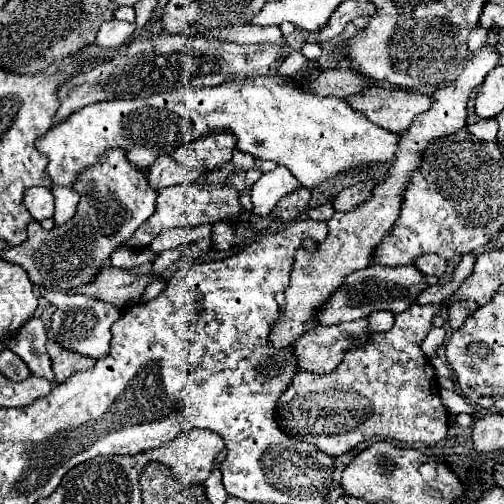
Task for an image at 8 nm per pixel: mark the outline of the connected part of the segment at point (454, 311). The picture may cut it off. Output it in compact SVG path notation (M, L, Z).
M454 302L454 304L450 304L448 306L448 316L450 316L450 326L452 326L452 330L458 330L464 322L466 322L466 318L470 316L470 314L474 314L478 310L478 304L476 302Z

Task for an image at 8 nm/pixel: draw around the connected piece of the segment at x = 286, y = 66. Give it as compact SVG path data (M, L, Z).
M290 50L290 54L286 56L286 60L282 62L282 66L278 68L278 74L282 74L282 76L296 74L304 64L306 64L306 58L304 58L300 52L296 52L296 50L292 52L292 50Z

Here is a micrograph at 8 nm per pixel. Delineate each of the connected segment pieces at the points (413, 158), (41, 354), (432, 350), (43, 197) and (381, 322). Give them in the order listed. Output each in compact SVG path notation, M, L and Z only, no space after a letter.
M490 28L484 48L480 52L476 52L472 56L472 60L466 62L464 70L460 72L460 76L454 82L450 82L434 92L432 108L422 112L420 116L416 116L412 126L400 136L396 158L394 158L386 178L382 182L378 182L378 186L374 188L370 198L366 202L362 202L356 210L336 212L332 216L332 220L328 220L328 236L324 242L320 242L320 252L310 254L310 252L304 252L304 248L300 248L296 252L290 286L286 290L286 306L280 308L280 318L270 334L270 342L274 348L286 348L294 340L304 336L308 330L314 330L318 326L316 316L318 316L320 308L334 296L334 292L340 288L340 284L344 284L346 276L350 276L356 270L366 268L372 262L370 252L372 252L372 248L376 248L376 244L380 244L384 234L398 220L402 200L404 200L404 190L408 188L410 176L420 170L424 152L436 140L456 134L458 130L462 130L466 126L470 96L474 94L476 88L482 86L486 74L500 60L498 44L500 44L500 32L496 32L496 28Z
M32 318L24 326L26 326L24 332L20 332L20 336L16 336L16 340L12 340L8 348L26 362L26 366L34 376L46 378L54 384L54 372L50 356L46 352L46 340L48 340L46 326L42 324L40 318Z
M438 328L438 330L430 330L428 332L428 336L426 336L426 340L422 342L422 346L420 346L420 350L422 350L422 354L428 358L428 360L432 360L434 356L436 356L436 352L438 352L438 348L442 346L442 342L446 340L446 330L444 328Z
M32 186L26 190L22 204L26 206L26 210L38 220L42 222L44 218L52 218L54 216L54 196L50 192L50 188L44 186Z
M374 310L366 316L366 320L370 332L388 332L394 326L394 314L390 310L382 310L382 312Z

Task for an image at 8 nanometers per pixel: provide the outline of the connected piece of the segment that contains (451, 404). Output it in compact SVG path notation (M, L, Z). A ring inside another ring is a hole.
M440 388L440 398L442 398L442 404L444 404L452 414L462 414L462 412L474 414L474 406L466 404L466 400L464 400L458 392L454 392L454 390L444 390L444 388Z

